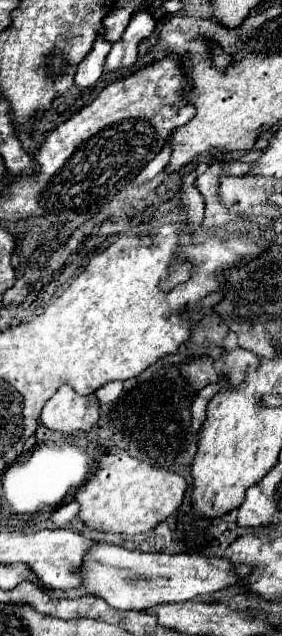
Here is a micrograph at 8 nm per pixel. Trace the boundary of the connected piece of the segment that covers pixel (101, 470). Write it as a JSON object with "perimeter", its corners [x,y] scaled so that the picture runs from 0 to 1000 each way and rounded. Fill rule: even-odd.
{"perimeter":[[[415,711],[344,723],[337,748],[273,767],[266,786],[280,789],[280,814],[309,830],[401,840],[500,840],[550,830],[642,796],[656,767],[663,758],[649,748]]]}

